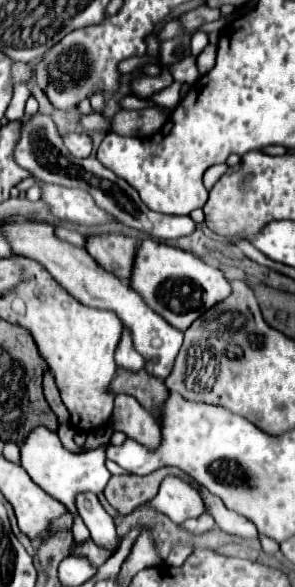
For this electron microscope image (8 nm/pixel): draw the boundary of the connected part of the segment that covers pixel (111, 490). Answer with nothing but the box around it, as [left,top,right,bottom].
[105,467,201,517]

